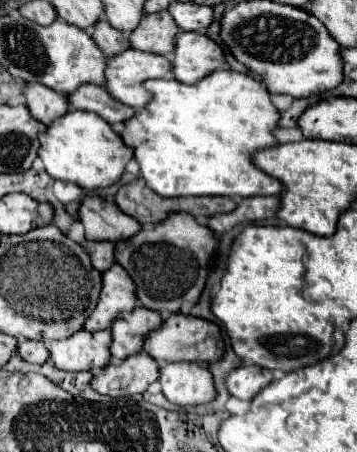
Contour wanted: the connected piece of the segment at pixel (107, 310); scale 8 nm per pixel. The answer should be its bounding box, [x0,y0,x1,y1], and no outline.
[84,265,136,331]

